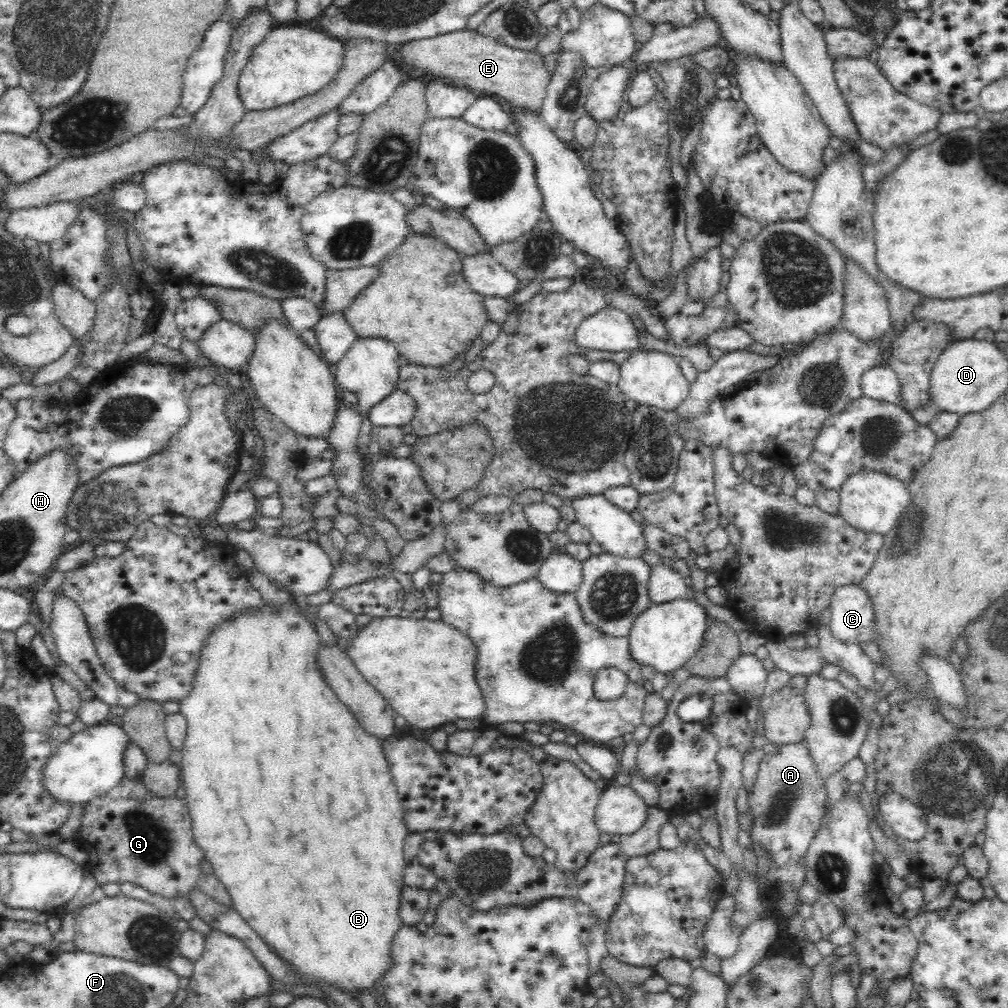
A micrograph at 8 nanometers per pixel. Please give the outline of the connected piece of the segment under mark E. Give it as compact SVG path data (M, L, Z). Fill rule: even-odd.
M458 30L434 36L434 38L410 40L410 42L401 45L398 48L398 56L400 56L402 64L426 72L429 78L440 80L440 82L448 83L454 87L466 87L477 96L498 95L509 104L528 107L532 111L541 110L547 88L551 82L551 77L544 67L542 56L532 51L511 48L489 38L489 36L479 34L477 30Z

